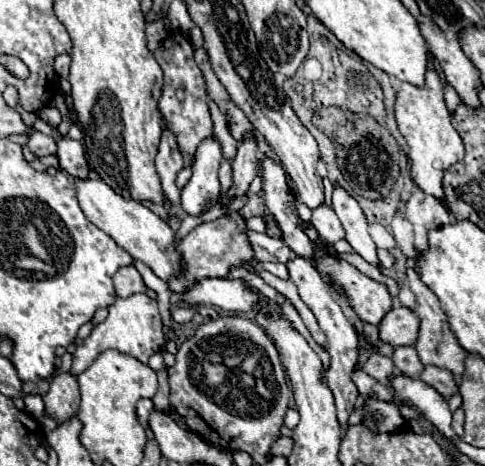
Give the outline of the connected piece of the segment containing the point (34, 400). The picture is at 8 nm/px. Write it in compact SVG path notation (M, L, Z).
M29 395L25 397L25 411L33 417L39 419L43 415L43 399L39 395Z

